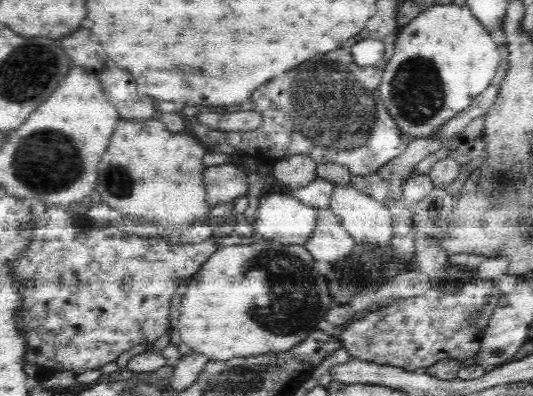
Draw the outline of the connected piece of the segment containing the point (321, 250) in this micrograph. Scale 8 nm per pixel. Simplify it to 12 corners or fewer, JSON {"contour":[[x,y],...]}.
{"contour":[[330,207],[317,209],[305,247],[318,264],[346,258],[355,242]]}

